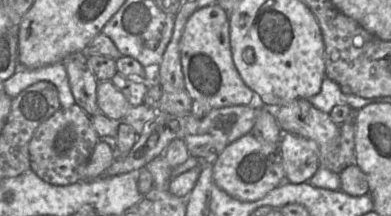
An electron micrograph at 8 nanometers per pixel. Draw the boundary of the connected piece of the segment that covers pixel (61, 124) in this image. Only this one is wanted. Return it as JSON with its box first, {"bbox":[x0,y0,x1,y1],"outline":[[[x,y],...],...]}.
{"bbox":[29,105,99,185],"outline":[[[78,105],[61,106],[35,130],[29,143],[30,169],[53,185],[69,185],[85,179],[85,168],[99,141],[91,117]]]}

